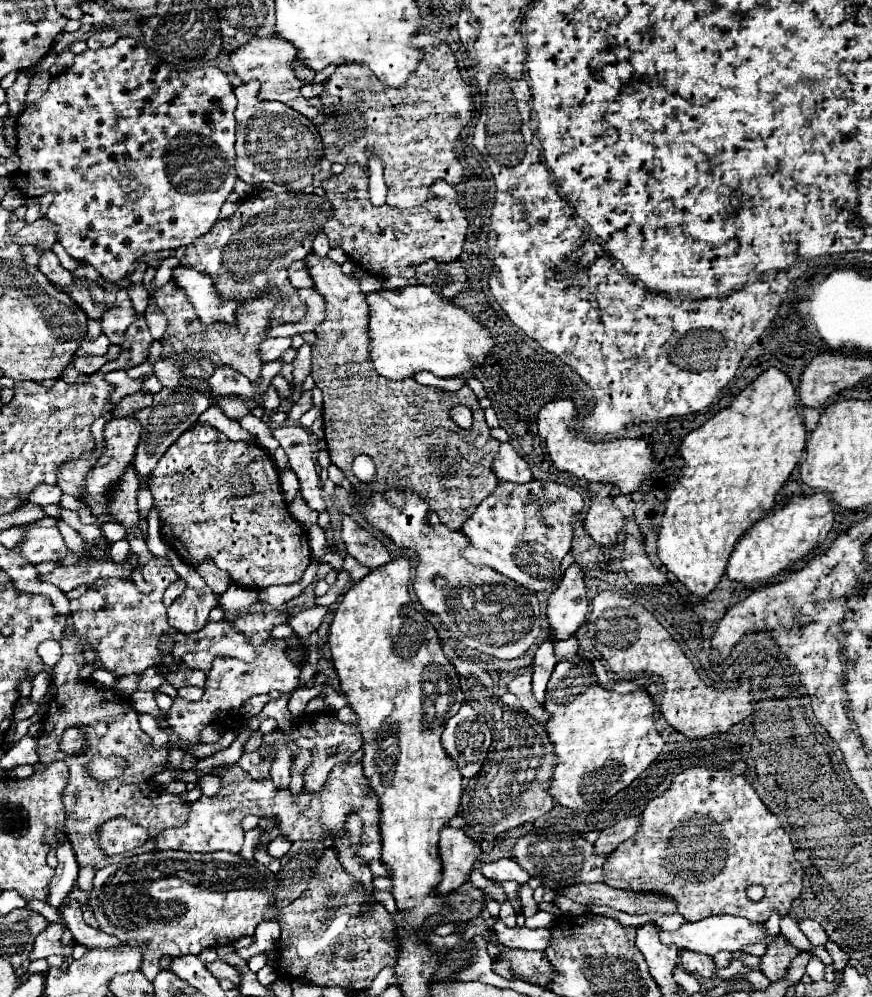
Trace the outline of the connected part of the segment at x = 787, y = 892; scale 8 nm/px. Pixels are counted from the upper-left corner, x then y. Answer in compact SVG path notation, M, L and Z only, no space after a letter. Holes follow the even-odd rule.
M692 766L674 776L670 788L652 798L642 812L640 830L626 840L604 864L604 884L644 892L662 892L676 900L678 914L688 922L698 922L708 916L732 914L744 916L752 922L766 922L776 910L784 916L790 910L794 898L802 890L802 866L794 858L794 846L790 834L774 812L760 800L754 788L746 780L736 780L726 770L712 770ZM750 884L760 884L766 896L760 902L752 902L746 896Z

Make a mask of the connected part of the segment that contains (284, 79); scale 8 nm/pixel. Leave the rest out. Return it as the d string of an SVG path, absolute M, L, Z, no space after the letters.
M252 38L248 44L240 46L238 50L232 52L230 56L232 68L240 76L242 82L248 80L260 80L260 98L262 100L278 100L284 102L286 106L294 108L296 112L314 118L318 114L316 108L308 104L308 100L302 96L302 80L294 72L294 62L296 62L296 48L290 42L284 42L280 38Z

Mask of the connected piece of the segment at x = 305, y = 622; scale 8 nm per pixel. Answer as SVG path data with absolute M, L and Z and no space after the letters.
M316 606L316 608L302 610L302 612L294 614L294 616L292 616L292 622L288 622L288 626L290 626L290 628L304 640L306 648L310 646L308 636L322 624L322 618L324 618L326 612L328 612L328 608L324 608L324 606Z

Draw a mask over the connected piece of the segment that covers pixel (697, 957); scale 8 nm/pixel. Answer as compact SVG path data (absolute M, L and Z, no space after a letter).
M682 952L682 968L694 976L702 978L716 978L716 964L710 956L706 954L696 954L696 952Z

